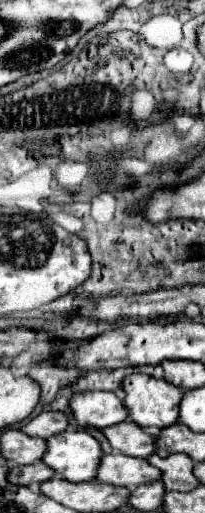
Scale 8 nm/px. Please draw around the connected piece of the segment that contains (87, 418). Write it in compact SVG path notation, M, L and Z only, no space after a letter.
M81 392L71 400L73 414L81 426L107 428L129 420L129 412L115 392Z

